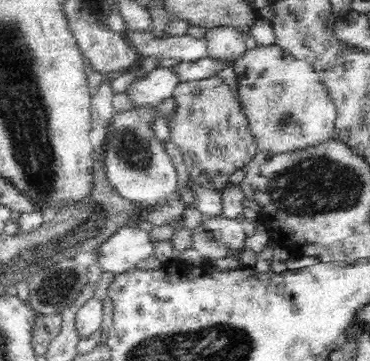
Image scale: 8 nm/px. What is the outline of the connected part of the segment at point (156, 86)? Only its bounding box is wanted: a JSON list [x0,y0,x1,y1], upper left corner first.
[125,63,181,107]

